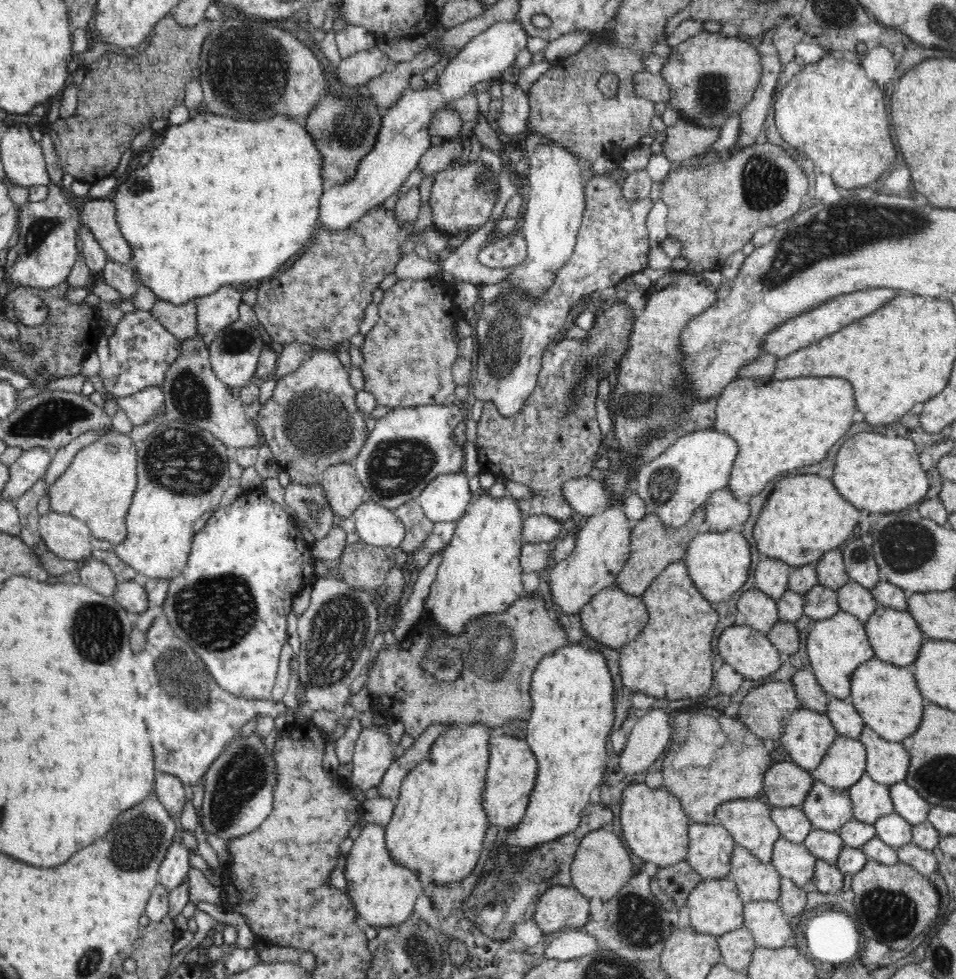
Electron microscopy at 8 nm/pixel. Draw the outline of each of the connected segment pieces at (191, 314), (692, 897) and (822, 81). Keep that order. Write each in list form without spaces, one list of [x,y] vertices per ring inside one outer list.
[[[156,299],[153,308],[149,311],[180,342],[186,338],[199,336],[197,308],[194,301],[174,306],[169,302]]]
[[[730,876],[723,879],[703,879],[688,894],[685,905],[688,906],[691,927],[698,933],[723,936],[744,928],[743,900],[740,898],[736,883]]]
[[[819,60],[791,75],[788,84],[774,98],[774,122],[780,136],[798,152],[802,150],[812,162],[816,162],[816,168],[828,172],[836,186],[853,189],[854,192],[864,190],[870,182],[878,180],[896,158],[896,150],[890,138],[888,114],[884,110],[882,87],[872,84],[864,72],[860,64],[847,60]]]

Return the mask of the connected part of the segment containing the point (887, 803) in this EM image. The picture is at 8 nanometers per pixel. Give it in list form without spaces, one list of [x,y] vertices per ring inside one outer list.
[[[866,772],[847,791],[852,801],[853,817],[860,822],[873,825],[878,817],[894,811],[889,787],[878,784]]]

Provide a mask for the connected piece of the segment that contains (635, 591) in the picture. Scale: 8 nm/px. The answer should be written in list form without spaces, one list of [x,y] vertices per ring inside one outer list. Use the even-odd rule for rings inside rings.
[[[702,507],[694,512],[690,521],[678,529],[664,527],[664,523],[658,517],[646,515],[631,529],[629,557],[622,570],[616,575],[615,584],[624,593],[632,597],[640,597],[669,564],[684,560],[688,543],[704,529],[705,522],[706,511]]]

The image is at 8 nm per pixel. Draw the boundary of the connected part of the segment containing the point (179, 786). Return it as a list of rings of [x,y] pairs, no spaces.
[[[156,771],[152,793],[157,796],[168,814],[178,817],[182,807],[188,801],[183,786],[183,782],[180,782],[177,776]]]

